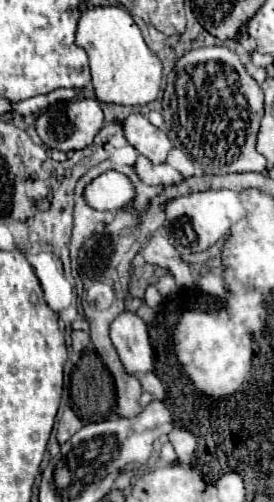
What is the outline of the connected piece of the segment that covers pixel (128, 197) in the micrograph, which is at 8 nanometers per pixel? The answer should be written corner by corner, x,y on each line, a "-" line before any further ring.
104,171
84,187
84,201
96,211
126,211
136,199
134,183
120,171

